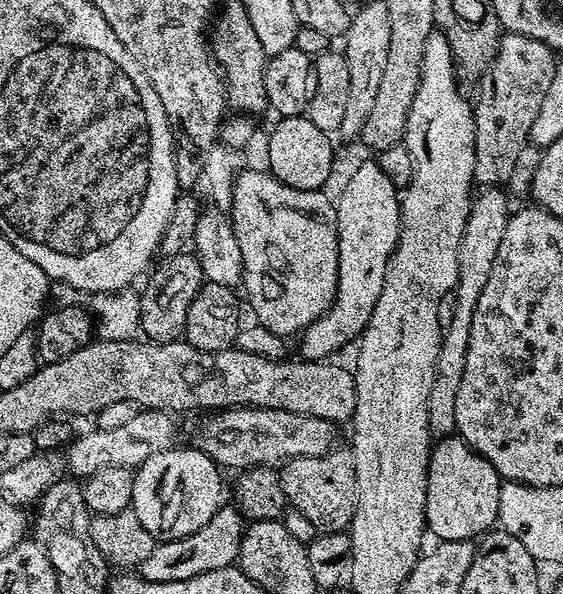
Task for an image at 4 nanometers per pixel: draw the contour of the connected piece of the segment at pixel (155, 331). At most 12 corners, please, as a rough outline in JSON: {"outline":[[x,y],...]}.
{"outline":[[193,252],[165,258],[142,293],[141,332],[159,343],[185,334],[204,284]]}

